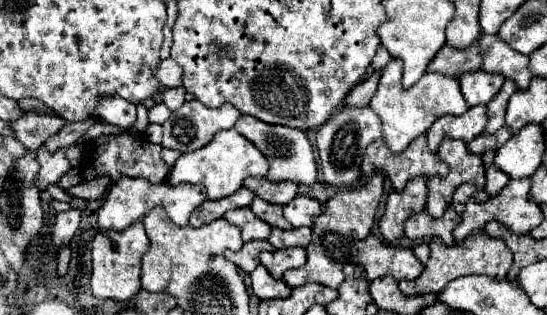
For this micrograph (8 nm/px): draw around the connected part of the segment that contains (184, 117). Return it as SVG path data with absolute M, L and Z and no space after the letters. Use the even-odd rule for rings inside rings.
M194 99L194 101L186 101L180 109L172 111L170 119L162 125L162 127L164 127L162 147L178 149L178 151L182 151L182 153L196 151L196 149L208 145L218 131L232 129L240 117L242 117L242 113L240 113L234 105L222 105L222 107L218 107L218 109L210 109L210 107L202 105L202 103L198 103L196 99Z

